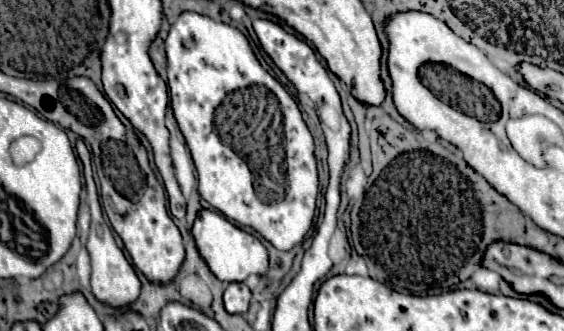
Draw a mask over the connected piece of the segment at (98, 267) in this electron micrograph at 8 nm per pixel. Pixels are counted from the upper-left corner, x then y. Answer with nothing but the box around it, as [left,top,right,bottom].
[76,138,140,308]

